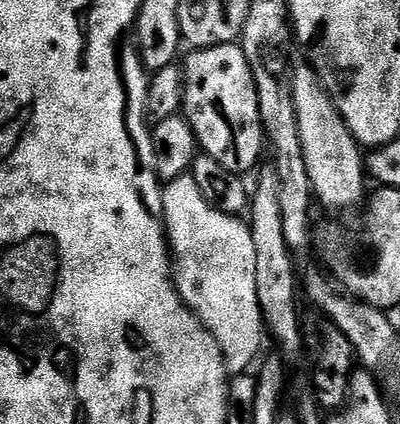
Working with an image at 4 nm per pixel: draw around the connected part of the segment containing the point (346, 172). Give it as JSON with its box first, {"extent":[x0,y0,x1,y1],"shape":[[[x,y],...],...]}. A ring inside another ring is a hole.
{"extent":[290,65,368,210],"shape":[[[295,65],[290,83],[296,100],[296,120],[300,120],[300,144],[304,144],[304,165],[308,167],[308,180],[314,189],[314,197],[330,210],[354,210],[363,205],[367,197],[368,171],[363,147],[344,124],[330,94],[322,87],[313,65]]]}

